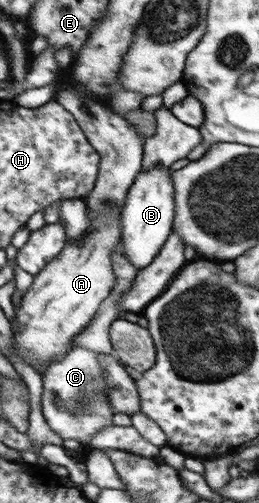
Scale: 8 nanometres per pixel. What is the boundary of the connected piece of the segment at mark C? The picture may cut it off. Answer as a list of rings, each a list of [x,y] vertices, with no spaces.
[[[70,349],[67,355],[52,363],[42,377],[41,413],[52,430],[63,439],[86,443],[105,426],[113,424],[115,410],[111,408],[107,380],[99,363],[99,354],[87,349]]]

